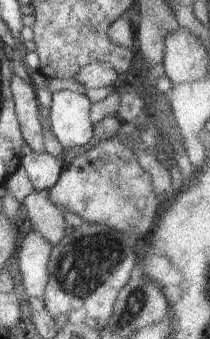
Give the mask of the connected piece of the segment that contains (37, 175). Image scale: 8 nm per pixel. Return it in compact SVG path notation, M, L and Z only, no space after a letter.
M44 152L44 154L30 154L21 158L21 166L26 170L26 174L34 187L34 190L42 191L54 187L58 182L60 174L65 170L66 164L62 157L54 158Z

